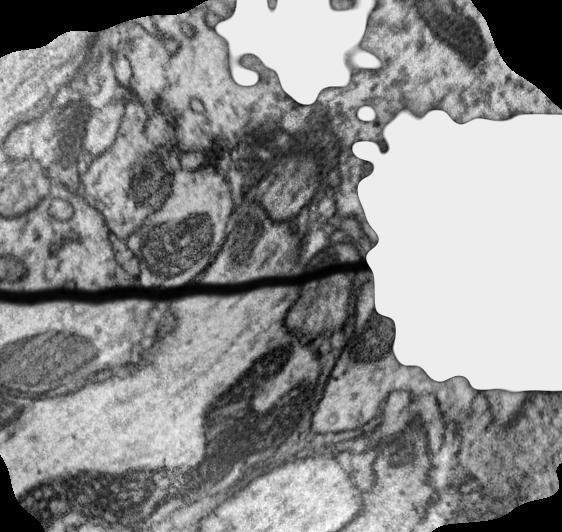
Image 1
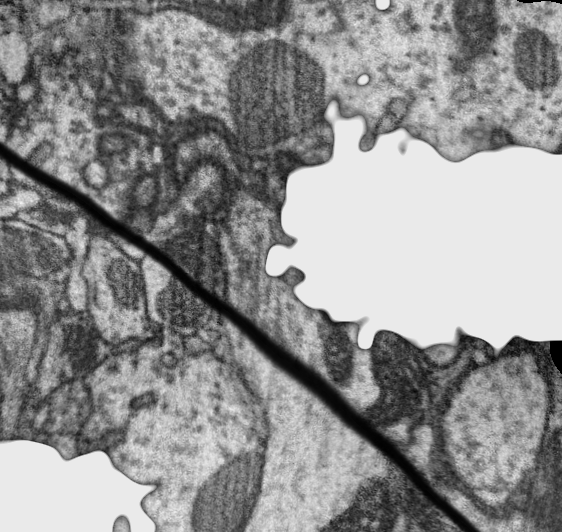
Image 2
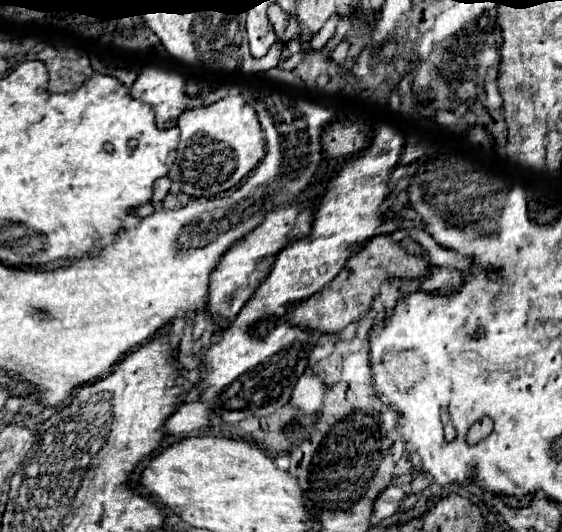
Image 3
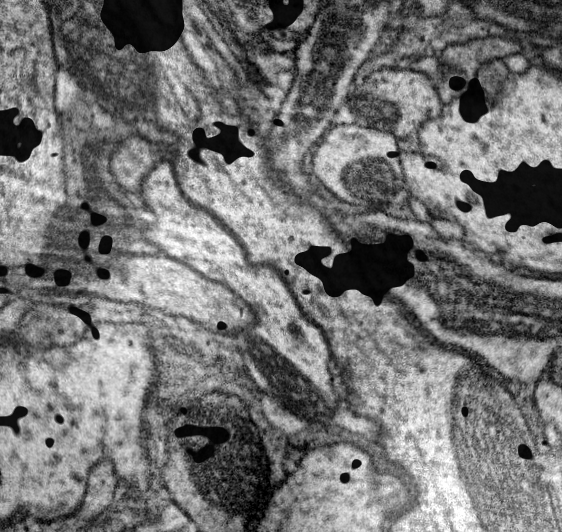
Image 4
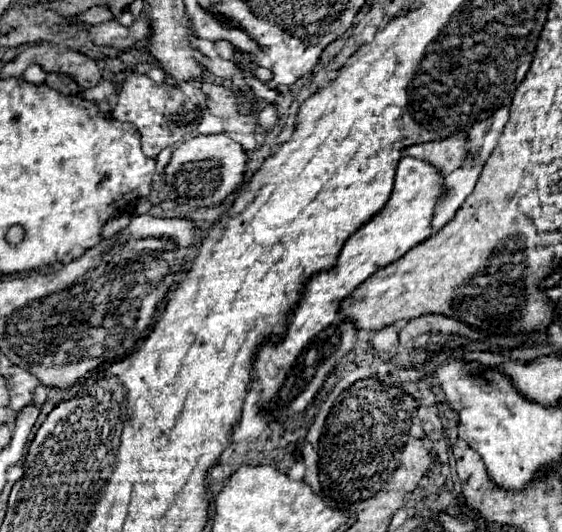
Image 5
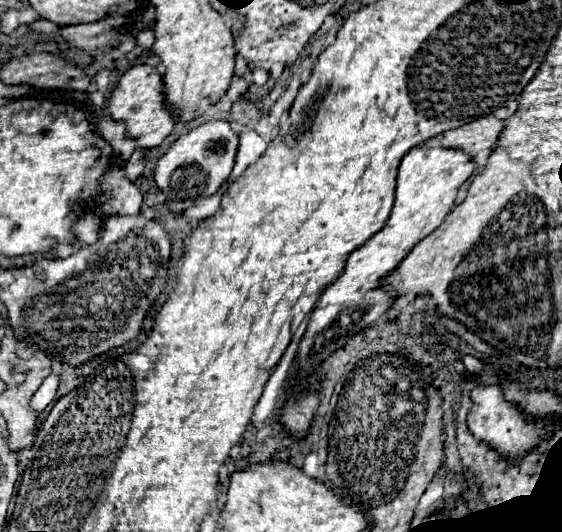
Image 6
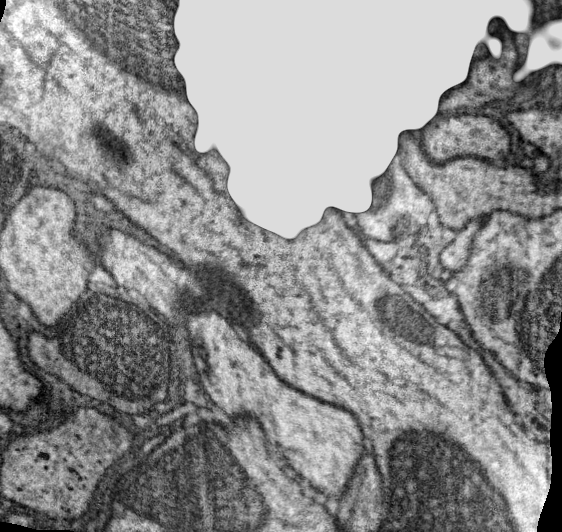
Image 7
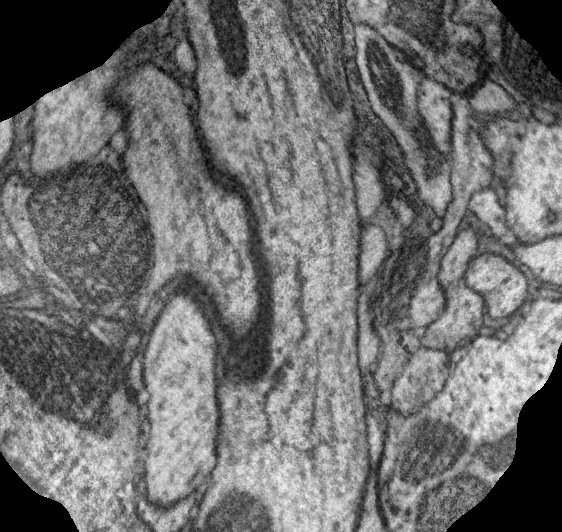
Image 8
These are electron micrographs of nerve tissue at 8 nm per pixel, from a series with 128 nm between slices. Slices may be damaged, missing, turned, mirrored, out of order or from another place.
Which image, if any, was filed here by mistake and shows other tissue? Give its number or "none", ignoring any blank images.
none

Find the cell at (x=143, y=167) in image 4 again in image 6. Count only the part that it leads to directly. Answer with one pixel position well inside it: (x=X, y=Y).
(x=479, y=136)

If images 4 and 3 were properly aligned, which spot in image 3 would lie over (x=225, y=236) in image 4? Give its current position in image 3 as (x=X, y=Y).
(x=347, y=208)

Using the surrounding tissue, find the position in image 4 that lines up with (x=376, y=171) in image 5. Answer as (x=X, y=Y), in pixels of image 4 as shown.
(x=192, y=180)

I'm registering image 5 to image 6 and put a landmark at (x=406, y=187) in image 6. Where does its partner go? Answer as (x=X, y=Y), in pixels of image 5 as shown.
(x=407, y=188)

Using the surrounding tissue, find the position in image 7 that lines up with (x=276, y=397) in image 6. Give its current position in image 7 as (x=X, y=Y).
(x=160, y=251)

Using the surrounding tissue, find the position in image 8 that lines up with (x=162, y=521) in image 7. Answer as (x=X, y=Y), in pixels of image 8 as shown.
(x=25, y=380)

